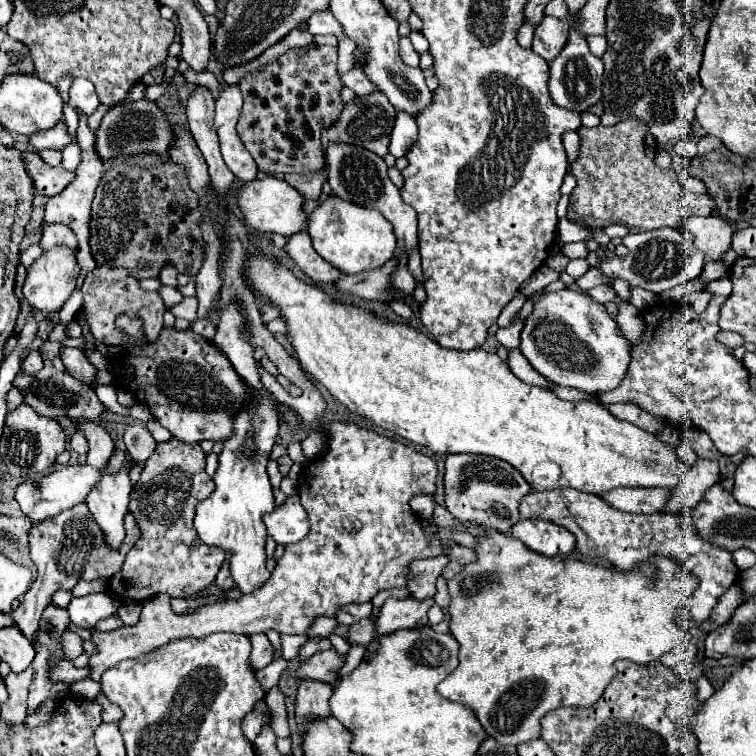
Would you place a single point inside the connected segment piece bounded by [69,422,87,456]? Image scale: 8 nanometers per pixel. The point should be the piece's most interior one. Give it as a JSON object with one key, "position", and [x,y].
{"position":[78,442]}

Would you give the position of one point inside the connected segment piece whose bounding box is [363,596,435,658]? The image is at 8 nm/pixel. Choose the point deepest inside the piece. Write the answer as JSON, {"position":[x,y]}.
{"position":[394,615]}

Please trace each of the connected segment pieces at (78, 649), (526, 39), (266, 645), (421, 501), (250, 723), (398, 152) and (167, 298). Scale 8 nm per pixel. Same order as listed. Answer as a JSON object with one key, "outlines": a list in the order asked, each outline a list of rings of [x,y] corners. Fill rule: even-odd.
{"outlines":[[[[67,630],[63,634],[63,650],[65,650],[65,658],[69,660],[75,660],[79,654],[83,654],[83,640],[79,638],[79,634]]],[[[525,22],[525,24],[519,28],[519,32],[517,32],[517,38],[519,38],[519,46],[523,46],[523,48],[531,48],[533,30],[535,30],[535,26],[533,26],[531,22]]],[[[253,634],[249,640],[253,644],[253,652],[251,652],[251,664],[253,664],[253,668],[261,670],[267,664],[271,664],[275,648],[271,646],[269,638],[265,634]]],[[[427,494],[414,496],[410,501],[413,513],[421,520],[429,519],[433,516],[435,504],[434,495]]],[[[251,710],[251,712],[243,718],[243,732],[245,732],[245,736],[247,736],[251,742],[259,736],[265,720],[271,720],[271,710],[267,710],[267,712]]],[[[397,112],[395,118],[395,126],[391,132],[391,144],[389,144],[389,152],[395,158],[401,158],[407,154],[407,150],[411,148],[411,144],[417,138],[417,124],[415,118],[407,112]]],[[[161,285],[161,290],[159,290],[159,294],[163,299],[163,302],[166,307],[172,307],[180,303],[183,299],[182,294],[179,292],[177,288],[165,285]]]]}

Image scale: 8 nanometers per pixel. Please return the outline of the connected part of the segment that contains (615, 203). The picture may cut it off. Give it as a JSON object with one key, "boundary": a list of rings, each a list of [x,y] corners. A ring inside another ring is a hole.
{"boundary":[[[629,118],[611,128],[581,126],[577,134],[581,138],[581,150],[569,170],[577,180],[577,186],[569,196],[569,220],[593,230],[611,224],[651,230],[665,226],[681,228],[685,218],[713,212],[715,204],[707,192],[693,194],[679,184],[673,168],[665,170],[655,166],[657,142],[637,118]]]}

